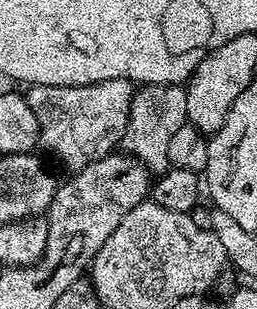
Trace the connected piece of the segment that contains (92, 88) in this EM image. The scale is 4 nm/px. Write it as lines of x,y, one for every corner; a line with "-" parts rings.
127,78
104,80
96,84
83,86
36,86
31,85
25,91
28,108
36,112
38,125
38,146
46,149
58,162
67,166
67,171
82,170
100,156
105,156
121,143
126,134
126,125
130,119
130,105
134,102
135,83

